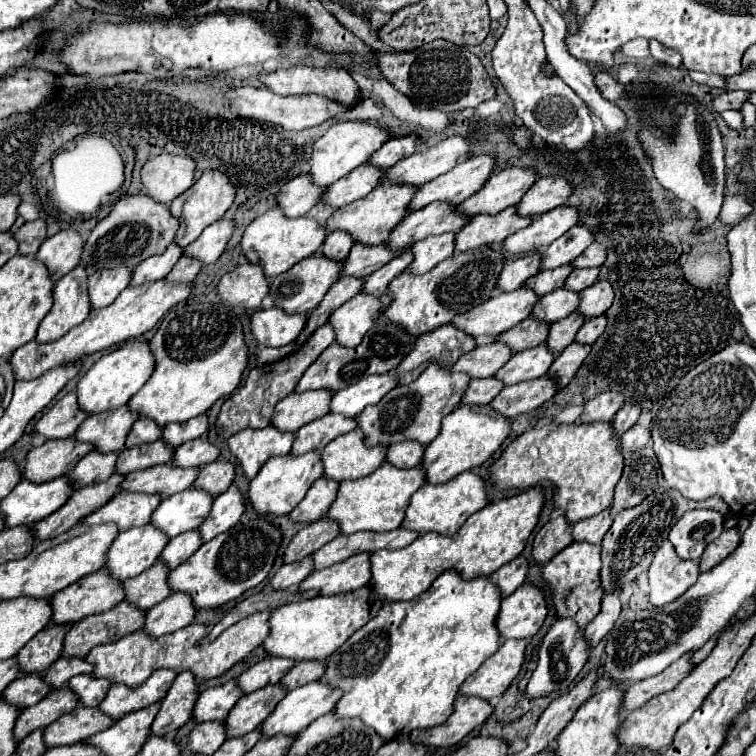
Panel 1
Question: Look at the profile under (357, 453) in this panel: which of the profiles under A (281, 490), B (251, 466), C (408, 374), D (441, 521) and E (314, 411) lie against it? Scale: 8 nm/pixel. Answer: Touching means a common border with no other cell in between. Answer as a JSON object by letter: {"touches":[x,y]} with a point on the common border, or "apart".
{"A":{"touches":[322,462]},"B":"apart","C":"apart","D":"apart","E":"apart"}

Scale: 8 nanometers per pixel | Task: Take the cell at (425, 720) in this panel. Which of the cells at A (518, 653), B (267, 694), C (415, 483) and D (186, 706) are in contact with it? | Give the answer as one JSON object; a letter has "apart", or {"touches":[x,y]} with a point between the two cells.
{"A":{"touches":[479,667]},"B":"apart","C":"apart","D":"apart"}

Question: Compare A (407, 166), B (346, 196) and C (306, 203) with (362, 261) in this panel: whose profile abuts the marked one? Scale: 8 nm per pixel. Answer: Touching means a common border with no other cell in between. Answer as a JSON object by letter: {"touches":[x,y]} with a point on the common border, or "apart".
{"A":"apart","B":"apart","C":"apart"}

